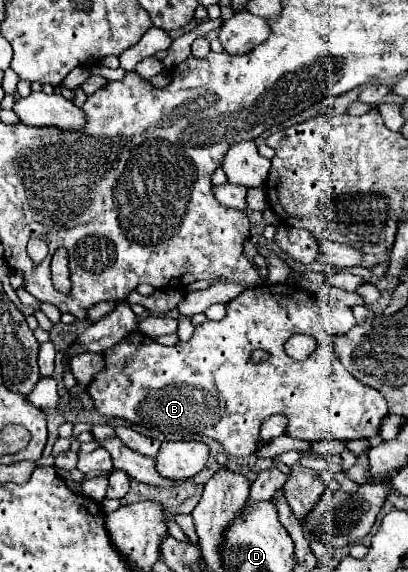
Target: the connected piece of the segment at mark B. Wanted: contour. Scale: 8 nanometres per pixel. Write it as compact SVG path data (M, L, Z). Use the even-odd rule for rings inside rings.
M264 284L244 290L230 300L226 316L218 322L206 320L196 326L194 336L188 342L176 346L162 346L142 332L130 332L122 342L104 352L104 368L88 384L88 396L94 408L104 418L122 418L130 424L144 426L162 434L200 434L216 438L224 450L232 456L250 456L256 452L260 426L266 418L282 414L288 418L288 434L302 434L298 440L360 440L380 434L380 424L388 414L386 400L378 390L358 382L334 354L334 346L322 330L322 318L316 312L312 296L292 284ZM292 334L308 334L316 338L316 350L302 362L290 358L284 352L284 342ZM252 350L270 352L270 360L264 364L252 364Z

